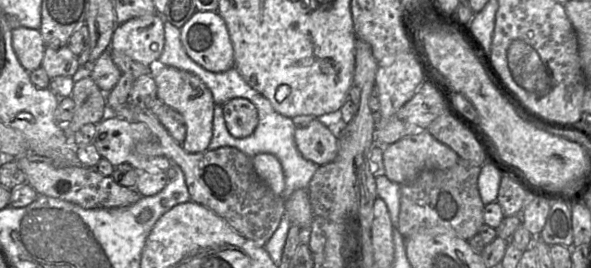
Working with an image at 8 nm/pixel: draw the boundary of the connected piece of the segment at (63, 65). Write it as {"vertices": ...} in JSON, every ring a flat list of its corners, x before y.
{"vertices":[[68,45,59,48,45,47,41,67,50,79,60,76,77,78,81,74,78,56]]}

